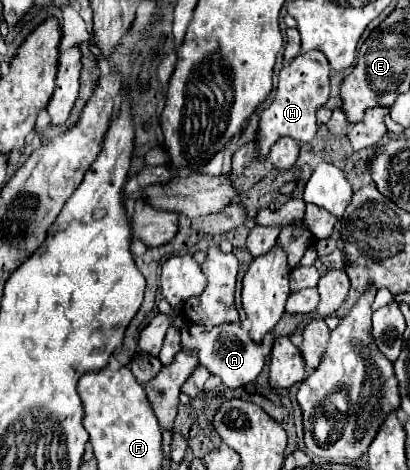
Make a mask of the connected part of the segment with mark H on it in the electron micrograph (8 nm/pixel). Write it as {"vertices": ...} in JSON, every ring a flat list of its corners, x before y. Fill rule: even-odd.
{"vertices":[[307,52,299,54,293,58,291,64,287,64,279,72,279,84,273,102,269,108,265,108,259,114,259,130,257,130,257,160,263,160,269,156,271,146,283,138,289,136,301,144,311,142,317,132,317,120,315,120,315,110,321,108,327,98,329,98,329,62,323,52]]}

